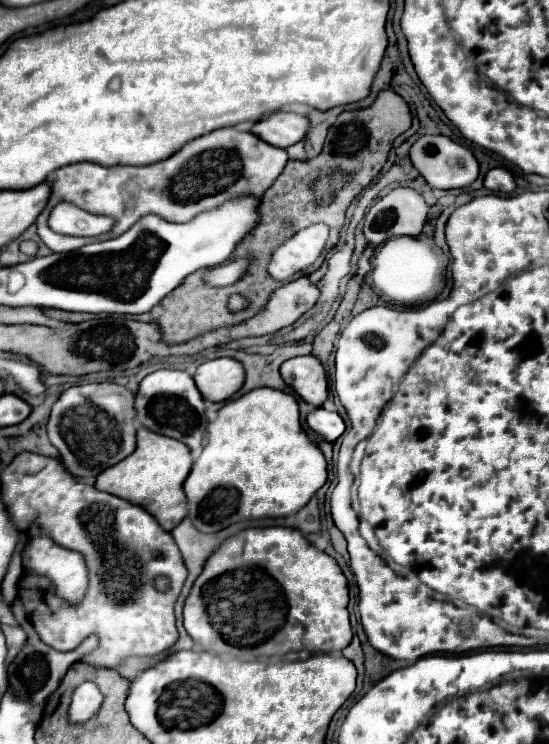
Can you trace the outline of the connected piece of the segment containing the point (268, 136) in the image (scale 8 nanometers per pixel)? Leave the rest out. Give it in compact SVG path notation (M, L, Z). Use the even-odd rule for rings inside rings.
M271 112L267 118L253 124L251 132L265 140L267 144L273 144L277 148L287 148L299 140L303 140L307 132L307 116L297 112Z

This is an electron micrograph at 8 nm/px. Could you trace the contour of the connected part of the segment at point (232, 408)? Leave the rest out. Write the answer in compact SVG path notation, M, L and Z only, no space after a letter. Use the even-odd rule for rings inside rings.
M255 388L237 400L225 402L207 432L209 444L193 464L183 484L187 496L187 516L199 532L219 532L221 528L241 520L291 516L299 512L327 480L325 456L303 432L299 406L291 394L273 388Z

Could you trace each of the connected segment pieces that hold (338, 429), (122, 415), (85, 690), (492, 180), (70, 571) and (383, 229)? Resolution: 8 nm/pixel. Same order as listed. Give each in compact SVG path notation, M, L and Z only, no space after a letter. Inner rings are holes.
M317 408L307 416L307 424L311 430L321 434L327 442L335 442L345 432L345 422L337 412L329 412L325 408Z
M113 382L73 386L61 394L53 404L47 430L53 446L59 448L61 460L73 476L95 478L107 466L117 464L135 452L137 424L133 402L133 394L125 386Z
M92 682L82 683L76 688L69 706L69 720L74 724L83 724L95 718L103 702L103 695Z
M493 168L485 174L485 188L491 192L509 194L515 190L515 180L505 168Z
M49 538L27 540L23 550L23 568L51 578L61 598L79 602L87 590L87 568L81 554L57 546Z
M411 188L391 190L375 206L371 206L371 210L365 214L365 226L363 226L365 242L369 246L377 248L379 244L387 242L393 236L419 236L421 228L425 224L427 212L429 212L429 206L425 204L423 196L417 194L415 190L411 190Z

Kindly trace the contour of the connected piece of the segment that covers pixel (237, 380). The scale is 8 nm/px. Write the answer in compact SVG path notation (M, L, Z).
M215 358L201 364L193 378L205 400L225 402L243 386L245 368L239 360Z

